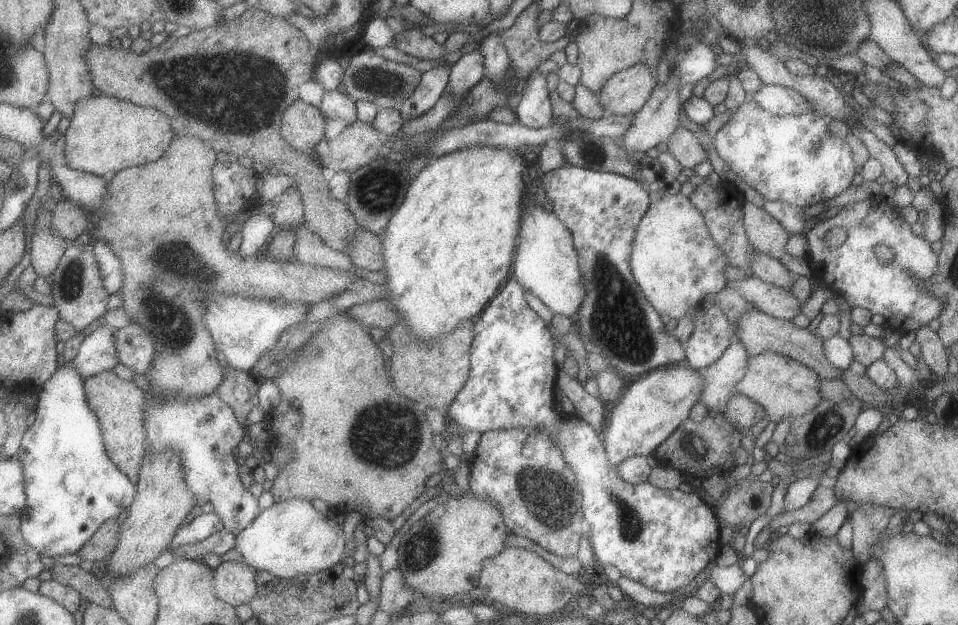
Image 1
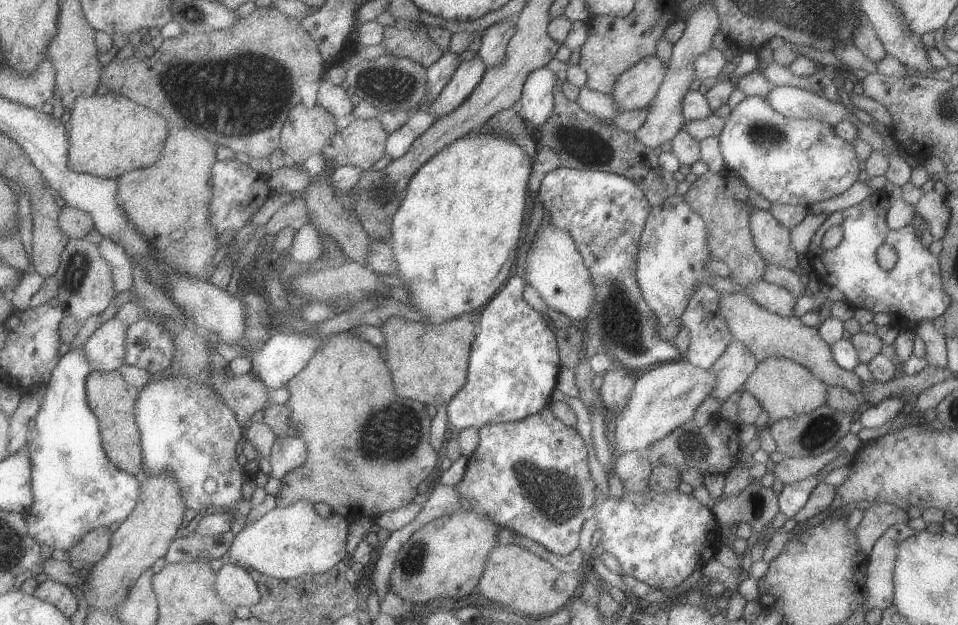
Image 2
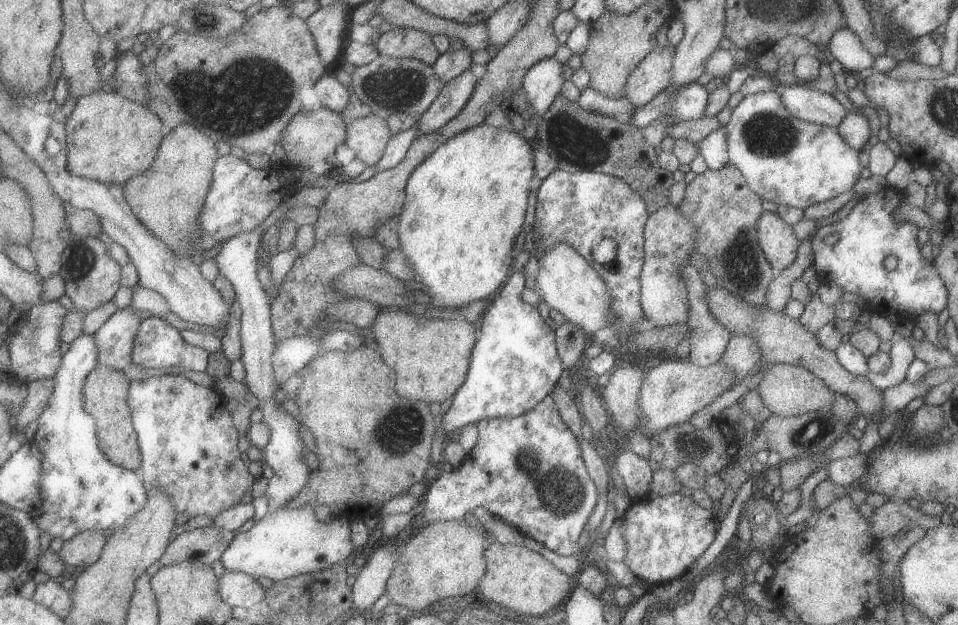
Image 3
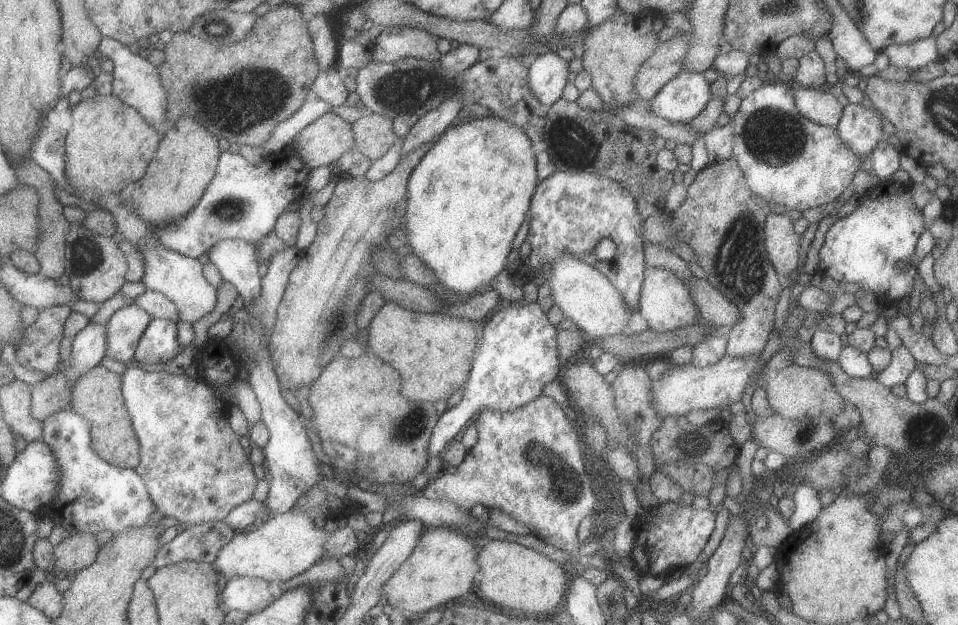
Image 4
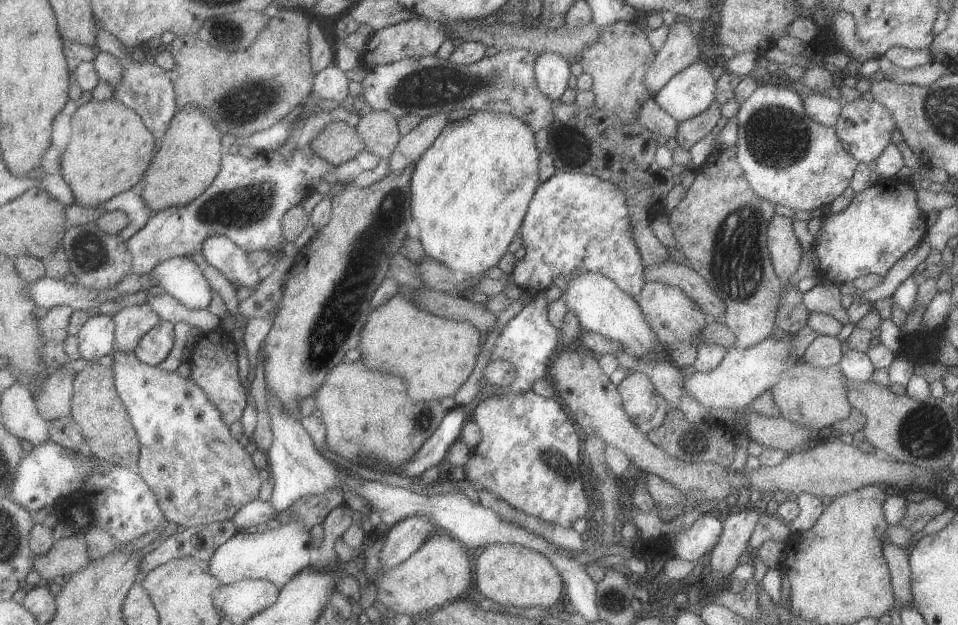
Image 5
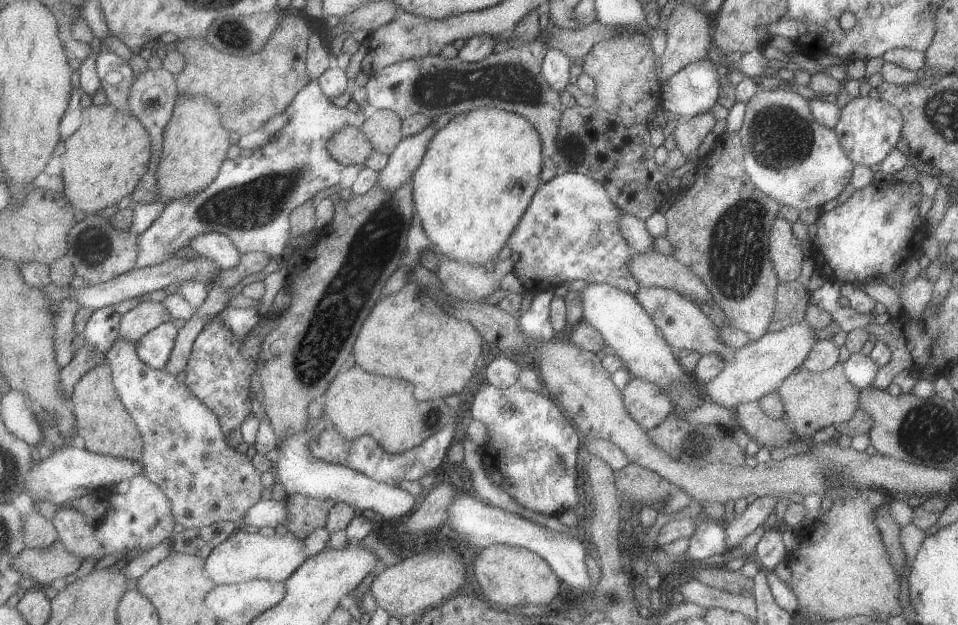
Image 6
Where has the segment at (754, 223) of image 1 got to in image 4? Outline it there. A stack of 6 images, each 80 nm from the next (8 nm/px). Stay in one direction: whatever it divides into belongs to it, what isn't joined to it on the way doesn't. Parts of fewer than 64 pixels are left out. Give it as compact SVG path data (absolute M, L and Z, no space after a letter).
M769 214L763 222L763 244L779 279L795 272L799 264L800 240L792 221L785 215Z

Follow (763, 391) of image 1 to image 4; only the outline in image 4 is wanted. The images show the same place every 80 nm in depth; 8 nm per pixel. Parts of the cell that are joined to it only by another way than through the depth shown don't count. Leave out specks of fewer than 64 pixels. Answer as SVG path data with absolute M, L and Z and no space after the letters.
M795 364L785 365L768 374L765 380L766 385L763 388L769 406L773 408L774 413L785 419L803 420L803 418L824 417L830 420L835 414L841 414L846 406L841 396L835 392L831 378L817 368L805 368Z

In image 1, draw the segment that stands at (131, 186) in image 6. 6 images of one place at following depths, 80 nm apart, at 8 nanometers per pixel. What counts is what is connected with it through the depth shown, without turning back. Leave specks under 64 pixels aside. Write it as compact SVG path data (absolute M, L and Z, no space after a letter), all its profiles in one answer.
M91 95L74 104L64 133L64 157L70 169L109 177L121 169L156 161L174 136L167 116L154 108L109 95Z

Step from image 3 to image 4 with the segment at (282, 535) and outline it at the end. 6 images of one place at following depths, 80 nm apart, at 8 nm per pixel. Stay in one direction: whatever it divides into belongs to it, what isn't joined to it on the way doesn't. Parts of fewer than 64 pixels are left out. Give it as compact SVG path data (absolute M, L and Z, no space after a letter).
M285 512L268 515L263 525L251 532L235 532L233 539L215 556L212 566L216 574L225 580L233 576L256 577L271 582L286 582L305 572L321 558L343 558L352 555L359 543L349 526L341 526L333 532L315 528L313 520L303 512Z

